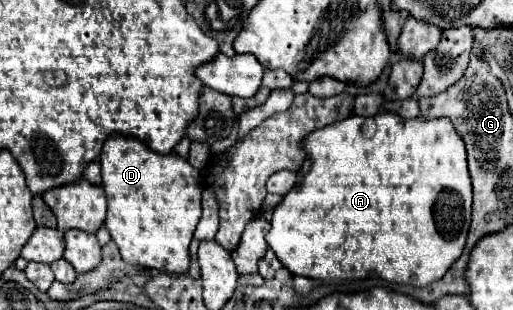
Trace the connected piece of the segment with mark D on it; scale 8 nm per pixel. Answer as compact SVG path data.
M111 135L103 145L99 163L103 177L101 185L105 189L109 203L105 227L111 233L115 245L119 247L123 261L129 265L157 269L169 275L185 273L189 269L189 243L193 239L195 225L201 217L201 191L203 191L201 173L177 153L159 155L139 139L127 135Z

